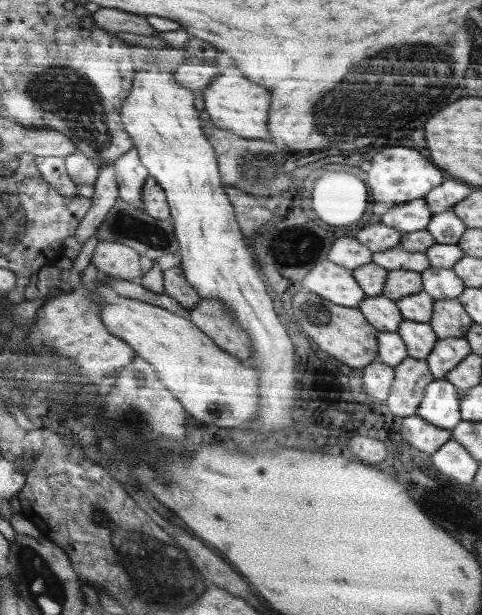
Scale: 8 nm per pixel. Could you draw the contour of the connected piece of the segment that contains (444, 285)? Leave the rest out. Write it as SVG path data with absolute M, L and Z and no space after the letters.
M426 269L422 271L423 290L436 300L454 299L465 290L463 281L451 269Z

